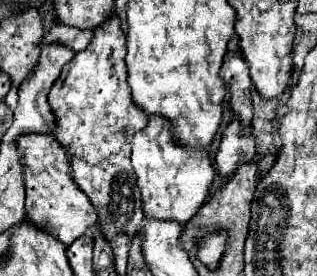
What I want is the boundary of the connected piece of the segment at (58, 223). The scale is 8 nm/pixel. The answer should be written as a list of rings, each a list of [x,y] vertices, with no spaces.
[[[24,134],[18,137],[16,146],[18,153],[23,154],[20,155],[22,156],[20,161],[24,163],[24,175],[26,175],[28,217],[36,221],[36,225],[46,229],[52,237],[56,237],[64,245],[70,245],[98,221],[94,205],[78,189],[78,185],[70,175],[70,155],[52,135]]]

